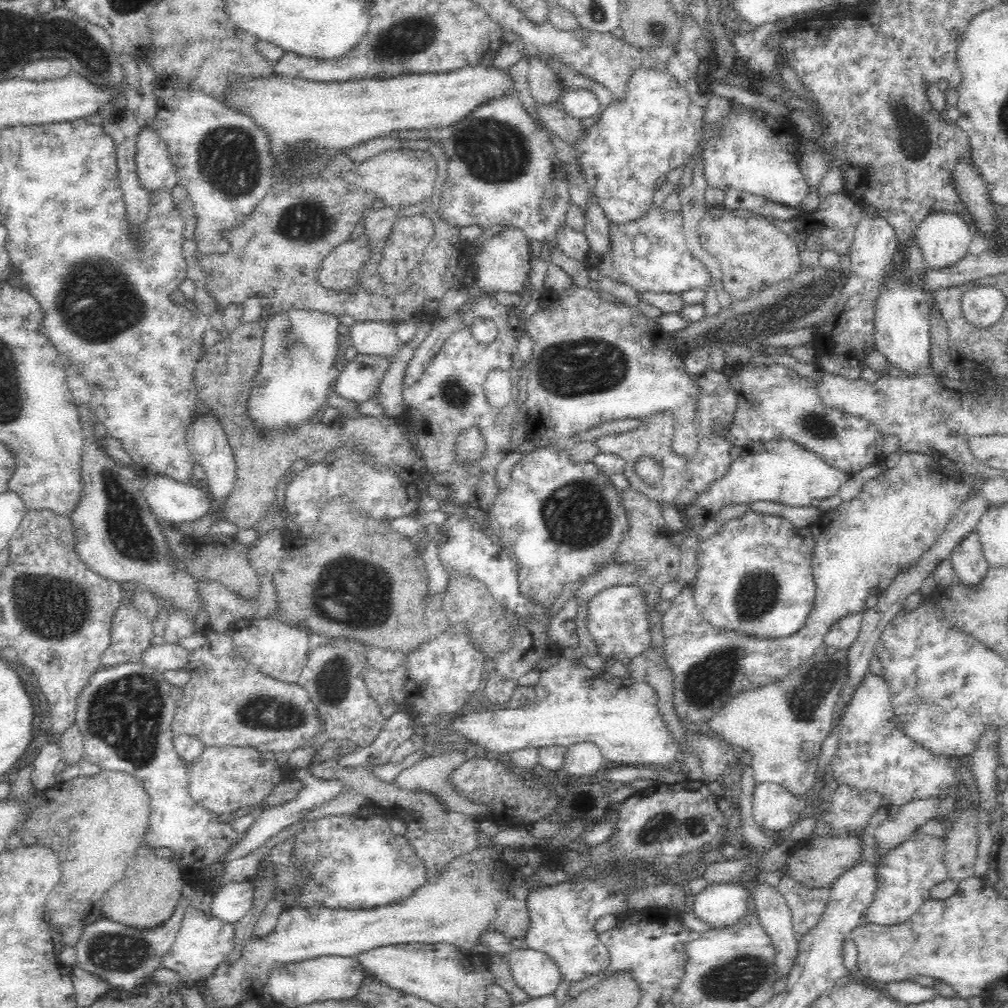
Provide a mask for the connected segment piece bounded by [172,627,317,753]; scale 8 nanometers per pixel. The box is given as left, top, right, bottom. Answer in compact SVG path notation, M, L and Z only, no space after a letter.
M207 628L208 644L192 651L192 664L186 668L190 680L184 686L180 707L173 720L173 734L180 731L196 733L206 746L258 746L263 753L286 751L302 746L313 734L317 718L310 697L300 685L284 684L262 676L246 661L231 656L231 640L224 632L213 632Z

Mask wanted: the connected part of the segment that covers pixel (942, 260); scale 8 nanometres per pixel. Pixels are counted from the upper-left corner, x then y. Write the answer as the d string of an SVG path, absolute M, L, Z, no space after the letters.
M934 209L918 222L914 237L928 265L942 268L966 254L972 232L958 211Z

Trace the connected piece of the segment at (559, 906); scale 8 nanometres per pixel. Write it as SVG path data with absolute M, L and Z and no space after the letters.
M590 883L560 884L554 889L539 891L529 896L530 917L532 928L526 934L528 947L549 954L555 960L563 982L577 985L588 975L602 971L609 963L608 949L599 939L594 930L598 918L608 912L623 910L621 898L610 893L610 883L604 887Z

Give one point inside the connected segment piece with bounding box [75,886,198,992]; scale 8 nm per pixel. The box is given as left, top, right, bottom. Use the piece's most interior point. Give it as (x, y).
(123, 958)

